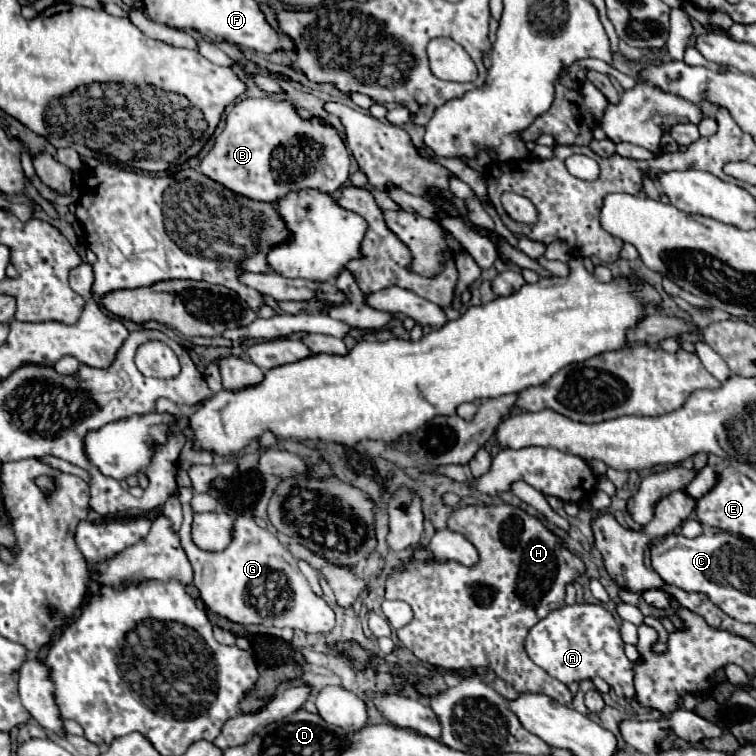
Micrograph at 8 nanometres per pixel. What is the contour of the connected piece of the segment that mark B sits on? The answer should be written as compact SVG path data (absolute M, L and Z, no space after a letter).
M273 96L247 98L233 106L227 114L225 130L217 136L209 154L201 160L199 170L211 180L223 184L235 194L247 196L259 202L279 202L287 192L315 188L319 192L333 194L349 178L349 152L339 132L325 124L321 118L313 116L309 120L297 114L297 106L291 100L275 100Z

